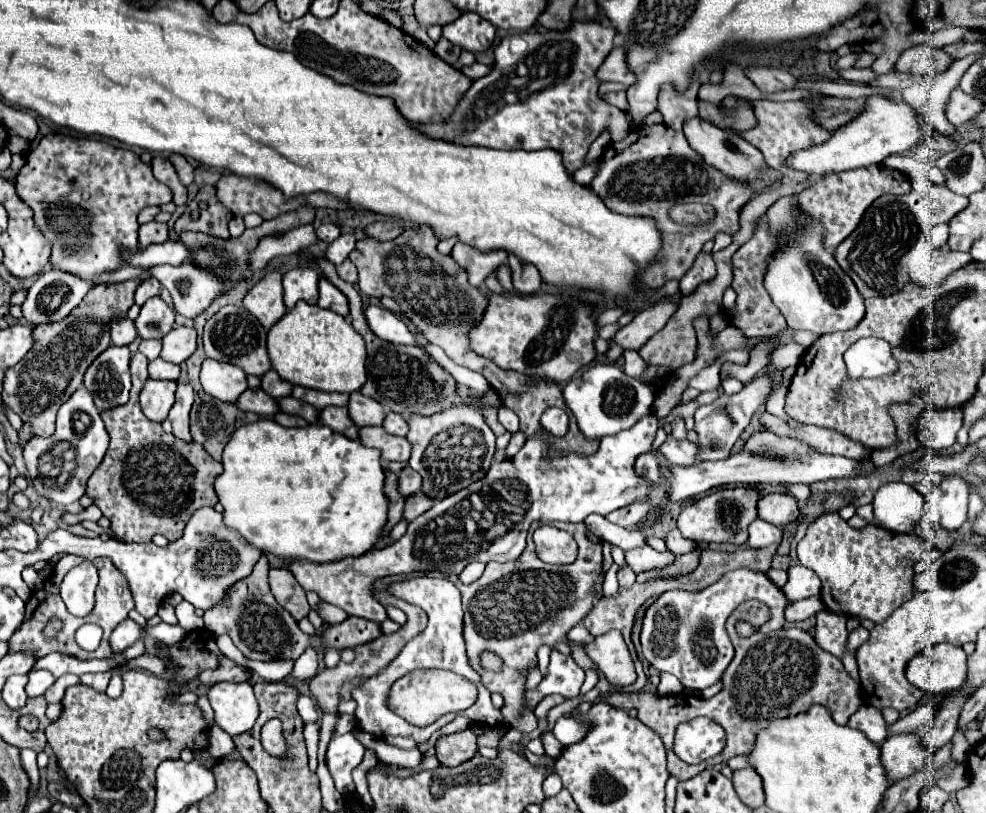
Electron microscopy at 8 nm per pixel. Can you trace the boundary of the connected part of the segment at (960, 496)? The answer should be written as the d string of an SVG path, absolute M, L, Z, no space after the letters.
M950 475L942 481L942 501L940 525L944 529L958 529L966 521L968 511L968 483L960 475Z

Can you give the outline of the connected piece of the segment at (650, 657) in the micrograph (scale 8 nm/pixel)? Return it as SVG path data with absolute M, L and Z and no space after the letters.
M752 569L728 571L716 583L698 593L668 591L660 595L644 615L640 641L646 661L658 671L676 675L682 685L692 691L702 691L718 683L734 657L734 647L724 623L730 613L748 599L758 599L770 607L772 619L761 626L762 633L769 634L784 627L784 607L788 605L788 599L764 573L756 573Z

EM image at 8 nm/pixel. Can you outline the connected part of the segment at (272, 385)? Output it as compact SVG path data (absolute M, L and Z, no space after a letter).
M270 369L270 371L266 371L266 373L262 375L262 383L260 383L260 387L262 387L270 397L274 397L274 399L288 397L290 391L292 391L292 383L282 381L280 375L278 375L274 369Z

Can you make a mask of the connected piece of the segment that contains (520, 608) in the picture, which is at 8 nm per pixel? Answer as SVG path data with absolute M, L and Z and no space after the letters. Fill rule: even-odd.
M534 523L530 527L528 533L528 547L524 551L524 557L520 557L520 561L512 561L512 563L488 563L484 575L470 583L470 585L462 585L458 575L450 574L445 575L450 579L462 593L462 605L466 611L466 653L468 653L468 661L472 665L472 669L480 675L482 685L490 691L490 693L500 693L504 697L504 705L502 705L502 717L506 721L508 727L518 729L524 735L530 735L536 727L538 727L538 719L534 715L532 709L526 707L526 673L530 673L532 669L536 669L538 665L538 657L536 651L542 645L548 645L550 649L556 649L556 643L568 643L572 645L572 641L568 639L568 631L570 627L578 625L590 611L596 599L596 591L598 587L602 587L604 583L604 575L602 575L602 543L598 537L590 535L588 529L584 527L584 523L554 523L558 529L570 531L570 535L574 535L576 543L578 543L578 557L574 563L570 565L550 565L544 563L542 559L536 557L536 545L532 541L532 533L540 527L540 523ZM482 649L492 649L496 651L502 659L504 659L504 667L500 673L490 673L484 671L480 667L480 651Z

